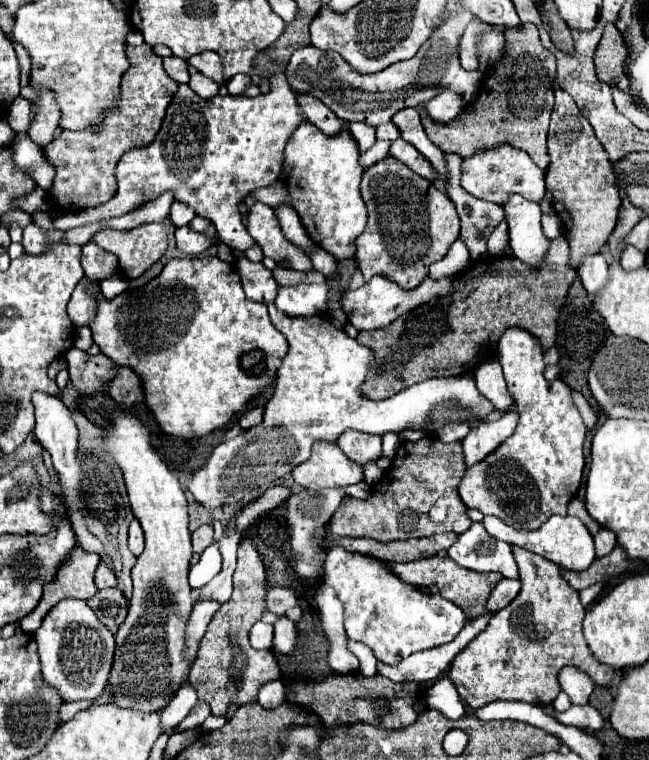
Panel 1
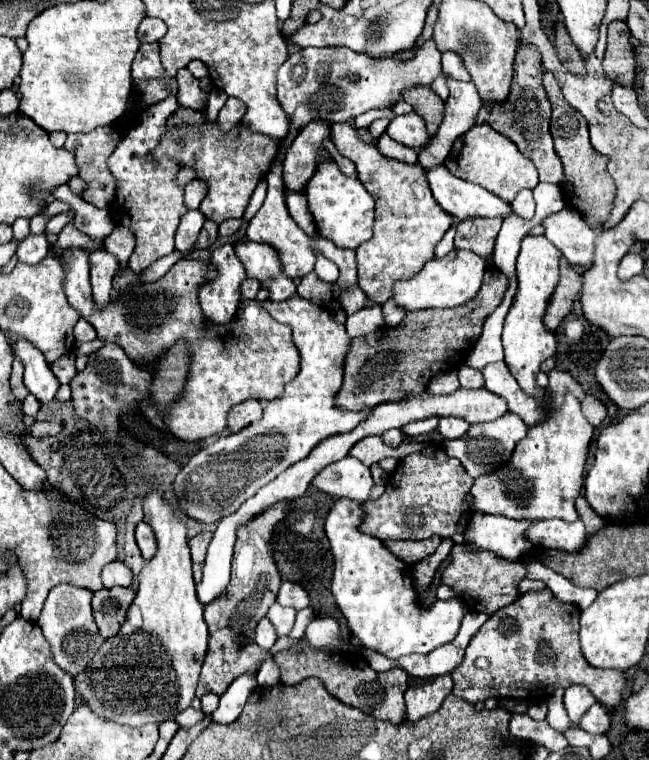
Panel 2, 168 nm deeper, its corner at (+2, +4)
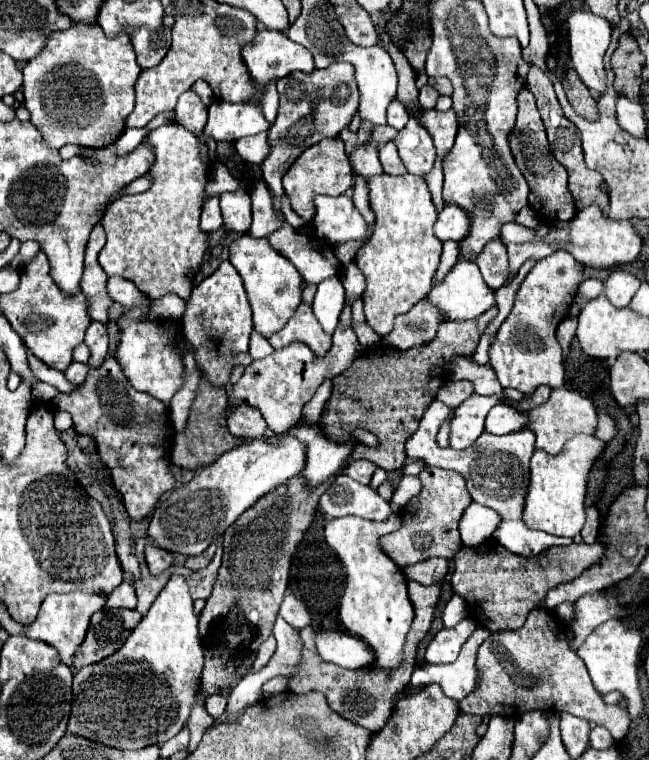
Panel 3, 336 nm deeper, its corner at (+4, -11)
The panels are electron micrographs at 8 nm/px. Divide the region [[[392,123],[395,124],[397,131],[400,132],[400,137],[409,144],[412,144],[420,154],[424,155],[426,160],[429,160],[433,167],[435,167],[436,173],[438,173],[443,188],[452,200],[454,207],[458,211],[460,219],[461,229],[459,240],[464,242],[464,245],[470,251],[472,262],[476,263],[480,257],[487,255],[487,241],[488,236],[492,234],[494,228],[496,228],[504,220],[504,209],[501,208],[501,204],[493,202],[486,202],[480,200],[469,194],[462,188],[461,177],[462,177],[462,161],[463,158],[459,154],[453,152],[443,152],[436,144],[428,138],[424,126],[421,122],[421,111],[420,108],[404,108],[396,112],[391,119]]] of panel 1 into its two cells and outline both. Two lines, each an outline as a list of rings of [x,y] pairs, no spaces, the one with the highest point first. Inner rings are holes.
[[[410,107],[399,110],[399,112],[396,112],[396,114],[392,116],[391,121],[395,124],[397,131],[400,132],[399,138],[412,144],[420,154],[424,155],[426,160],[431,162],[442,183],[447,181],[443,150],[440,150],[440,148],[428,138],[421,122],[420,108]]]
[[[443,152],[443,156],[447,171],[447,181],[443,183],[443,188],[458,211],[461,224],[459,240],[464,242],[470,251],[472,262],[476,263],[480,257],[487,255],[488,236],[504,220],[504,209],[501,204],[480,200],[466,192],[461,185],[463,158],[453,152]]]

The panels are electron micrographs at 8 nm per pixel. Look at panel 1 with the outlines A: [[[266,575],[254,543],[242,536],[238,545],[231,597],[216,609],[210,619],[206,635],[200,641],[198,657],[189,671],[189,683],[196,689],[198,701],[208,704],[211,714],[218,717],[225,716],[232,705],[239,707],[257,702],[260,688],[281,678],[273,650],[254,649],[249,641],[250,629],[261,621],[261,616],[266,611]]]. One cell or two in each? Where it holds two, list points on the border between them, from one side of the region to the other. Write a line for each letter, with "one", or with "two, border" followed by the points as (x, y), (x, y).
A: one

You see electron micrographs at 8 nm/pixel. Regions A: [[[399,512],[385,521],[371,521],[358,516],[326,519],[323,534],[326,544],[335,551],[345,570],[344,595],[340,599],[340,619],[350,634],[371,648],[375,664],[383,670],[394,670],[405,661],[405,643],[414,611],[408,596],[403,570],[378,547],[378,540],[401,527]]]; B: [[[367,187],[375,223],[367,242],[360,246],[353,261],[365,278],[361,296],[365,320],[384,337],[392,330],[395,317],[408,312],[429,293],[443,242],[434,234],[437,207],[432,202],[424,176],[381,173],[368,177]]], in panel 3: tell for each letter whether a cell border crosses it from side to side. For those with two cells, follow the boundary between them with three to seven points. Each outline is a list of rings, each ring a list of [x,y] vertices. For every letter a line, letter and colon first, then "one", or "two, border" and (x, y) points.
A: one
B: one

